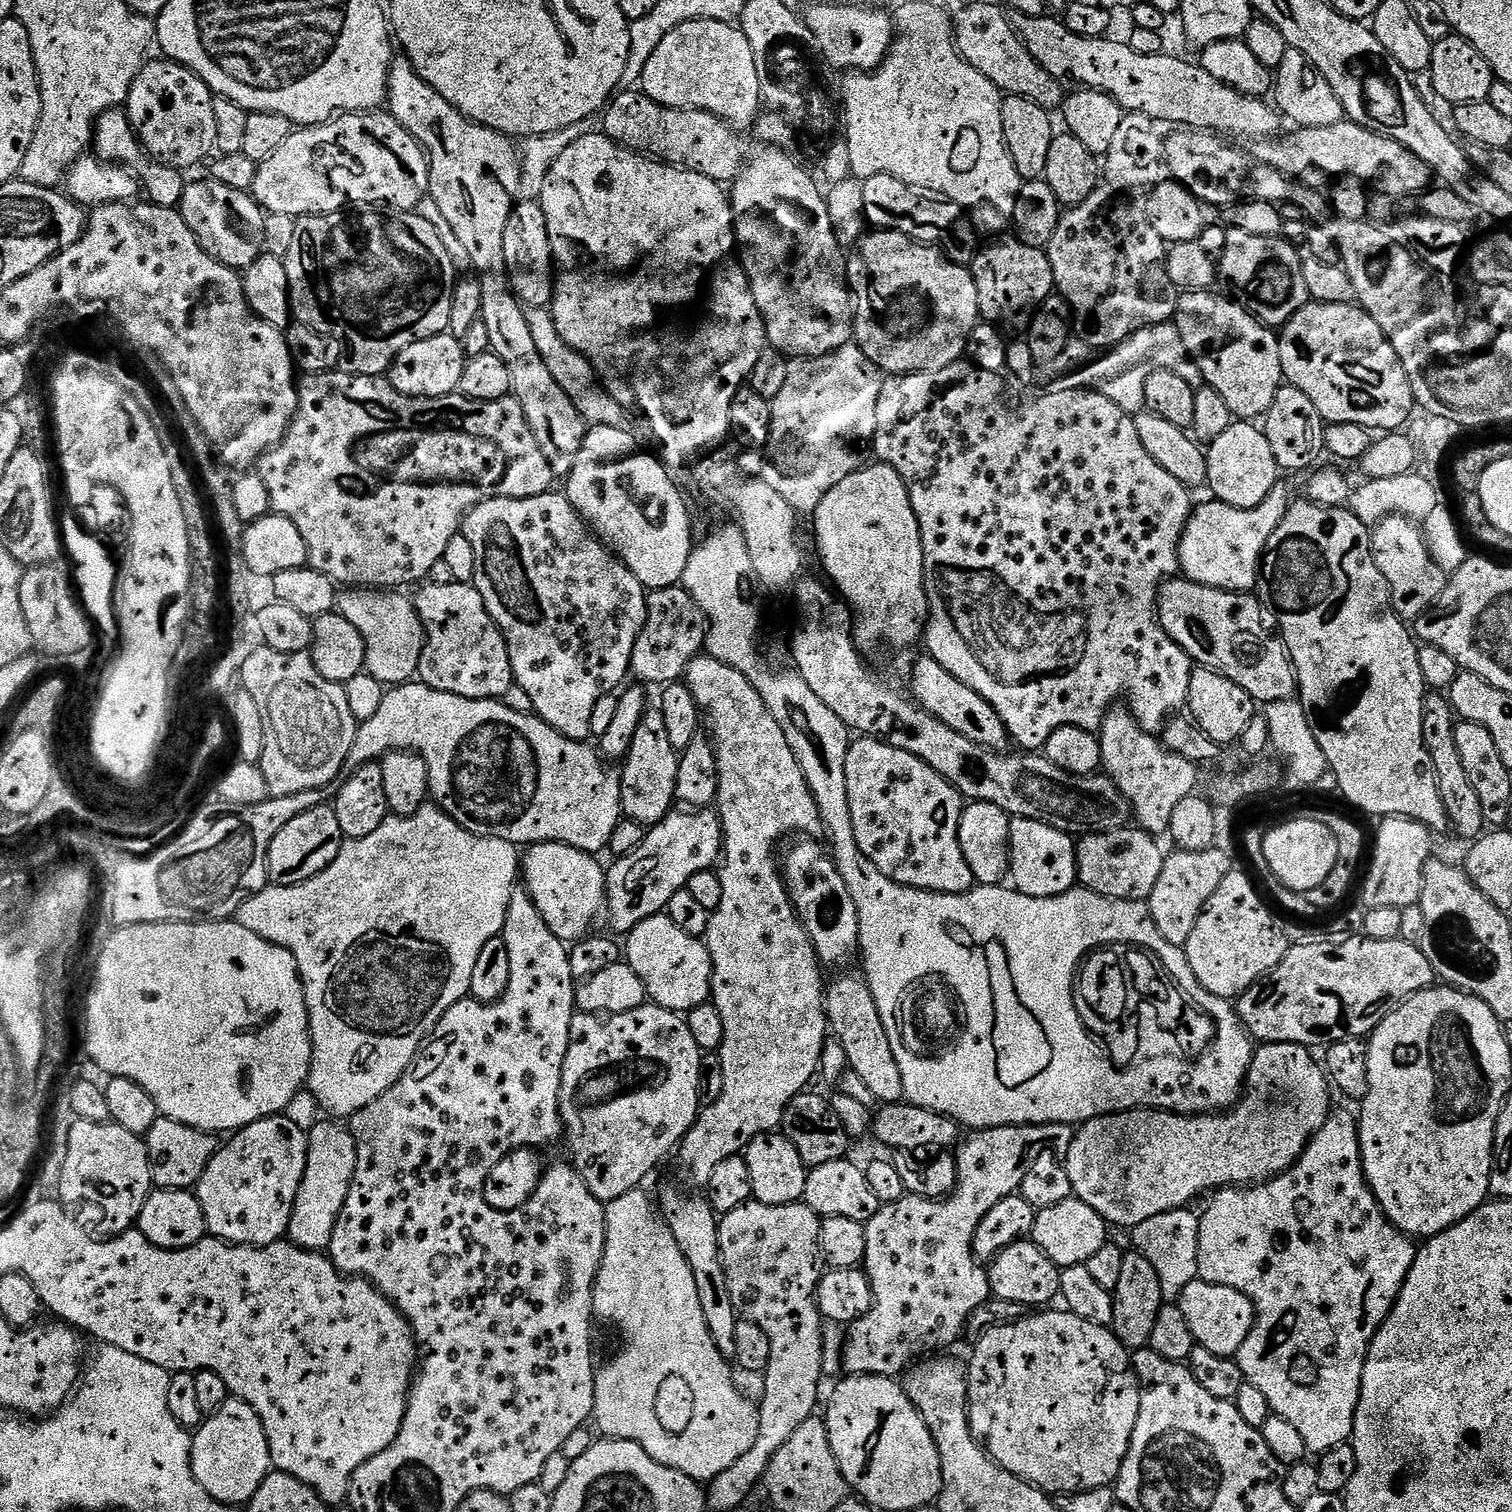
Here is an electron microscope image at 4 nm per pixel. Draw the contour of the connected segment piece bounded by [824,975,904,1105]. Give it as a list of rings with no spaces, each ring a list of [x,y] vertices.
[[[859,975],[844,976],[833,984],[829,983],[824,1004],[829,1029],[833,1037],[835,1034],[848,1058],[849,1069],[866,1083],[879,1103],[883,1105],[899,1103],[904,1097],[901,1071],[898,1069],[893,1051],[890,1050],[889,1039],[878,1015],[874,994],[870,994],[868,989],[868,983]]]

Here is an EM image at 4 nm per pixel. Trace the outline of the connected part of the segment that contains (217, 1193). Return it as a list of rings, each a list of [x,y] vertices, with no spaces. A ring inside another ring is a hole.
[[[281,1114],[279,1116],[271,1116],[270,1118],[262,1118],[250,1126],[241,1128],[238,1132],[231,1133],[231,1135],[219,1145],[217,1152],[210,1158],[209,1165],[206,1166],[204,1172],[199,1173],[197,1180],[200,1181],[194,1185],[194,1191],[198,1202],[202,1206],[202,1214],[206,1218],[206,1226],[208,1227],[207,1235],[209,1237],[217,1240],[227,1240],[229,1244],[245,1244],[251,1248],[261,1248],[267,1244],[273,1244],[274,1242],[285,1239],[285,1237],[288,1236],[291,1212],[294,1210],[295,1198],[298,1197],[298,1190],[302,1184],[303,1175],[306,1172],[308,1144],[307,1131],[305,1131],[304,1128],[300,1129],[290,1117],[291,1115]]]

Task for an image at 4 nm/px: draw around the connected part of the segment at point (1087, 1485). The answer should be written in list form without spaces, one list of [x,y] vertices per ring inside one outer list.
[[[1040,1310],[1035,1314],[1025,1315],[1023,1320],[1013,1324],[1003,1324],[992,1328],[975,1341],[976,1349],[972,1352],[972,1361],[966,1364],[969,1426],[972,1428],[977,1443],[992,1459],[1001,1464],[1010,1474],[1022,1478],[1028,1484],[1035,1484],[1041,1492],[1059,1494],[1107,1488],[1115,1485],[1120,1476],[1122,1462],[1126,1458],[1134,1434],[1134,1422],[1138,1422],[1140,1384],[1132,1368],[1132,1358],[1129,1349],[1124,1347],[1124,1343],[1117,1338],[1111,1327],[1103,1328],[1094,1322],[1086,1322],[1086,1318],[1078,1318],[1067,1310],[1048,1311],[1052,1310]]]

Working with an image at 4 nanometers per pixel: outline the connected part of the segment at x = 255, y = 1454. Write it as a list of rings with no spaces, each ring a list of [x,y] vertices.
[[[229,1398],[224,1405],[214,1414],[209,1415],[192,1436],[192,1468],[194,1478],[202,1485],[211,1498],[222,1504],[247,1505],[248,1501],[258,1494],[258,1486],[273,1471],[272,1459],[270,1458],[270,1446],[266,1438],[266,1430],[262,1430],[262,1422],[258,1414],[244,1400]]]

